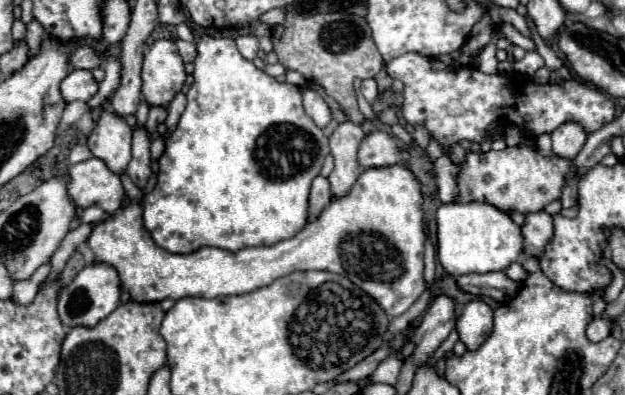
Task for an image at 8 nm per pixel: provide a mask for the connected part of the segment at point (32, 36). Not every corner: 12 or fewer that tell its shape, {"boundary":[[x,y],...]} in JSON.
{"boundary":[[32,18],[26,26],[30,54],[38,52],[44,28]]}

